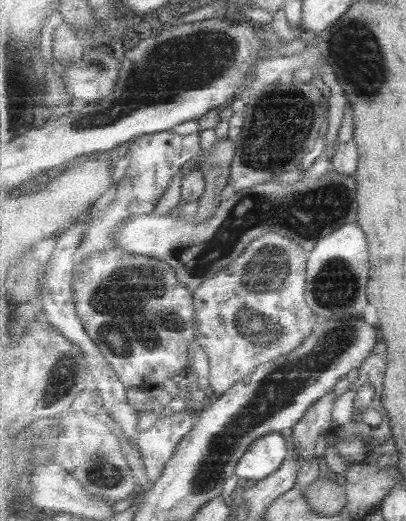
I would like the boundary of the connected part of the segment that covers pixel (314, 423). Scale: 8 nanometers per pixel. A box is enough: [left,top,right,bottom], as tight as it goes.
[293,390,337,460]

